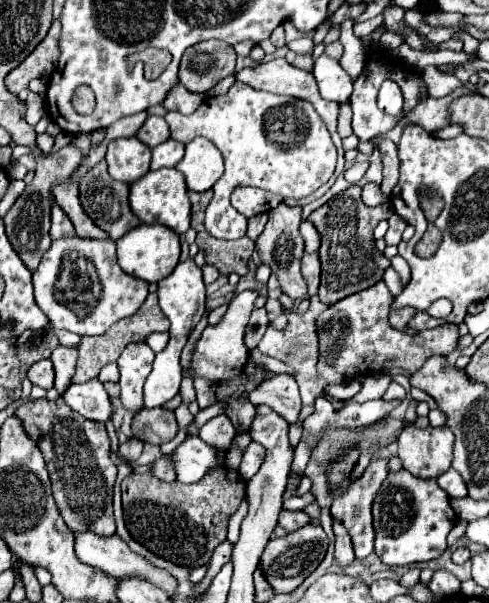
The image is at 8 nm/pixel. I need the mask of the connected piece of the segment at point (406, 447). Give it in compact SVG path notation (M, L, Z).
M407 424L399 434L399 452L405 470L417 478L437 478L451 466L453 454L453 434L451 428L425 428L419 430L413 424Z

